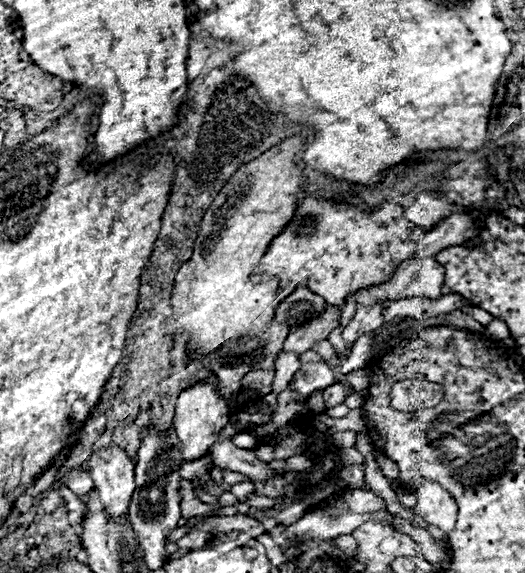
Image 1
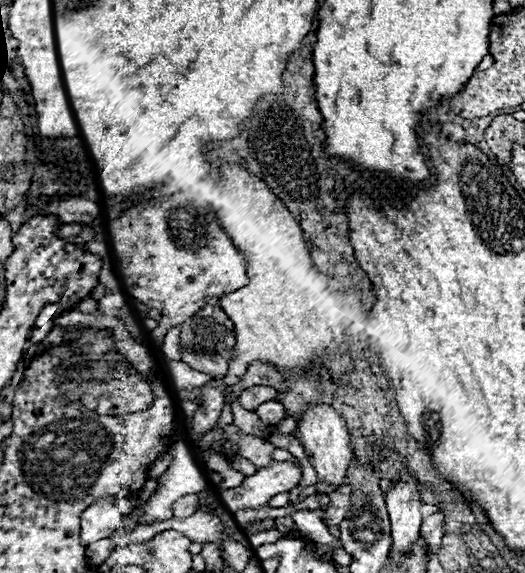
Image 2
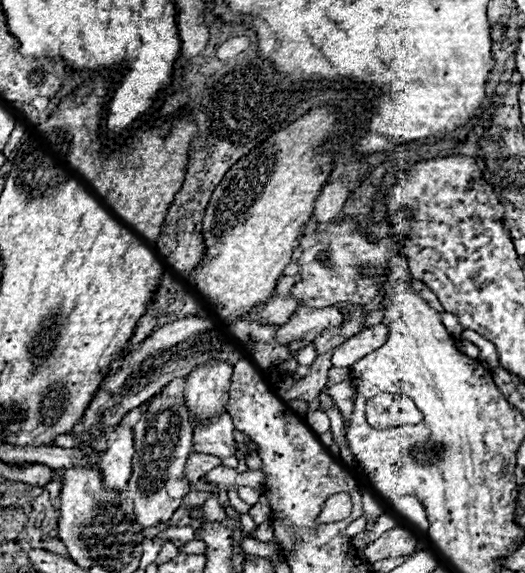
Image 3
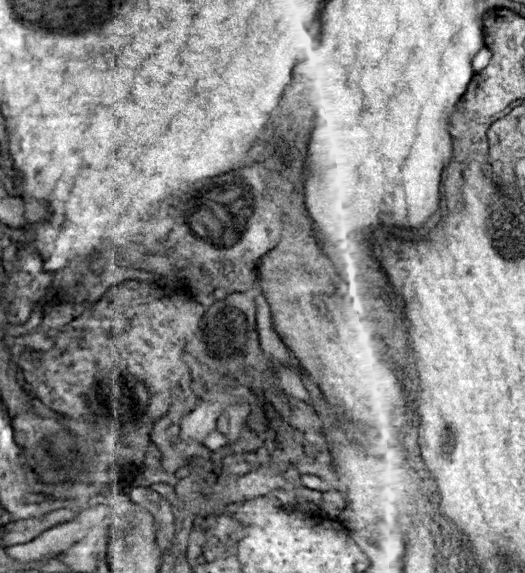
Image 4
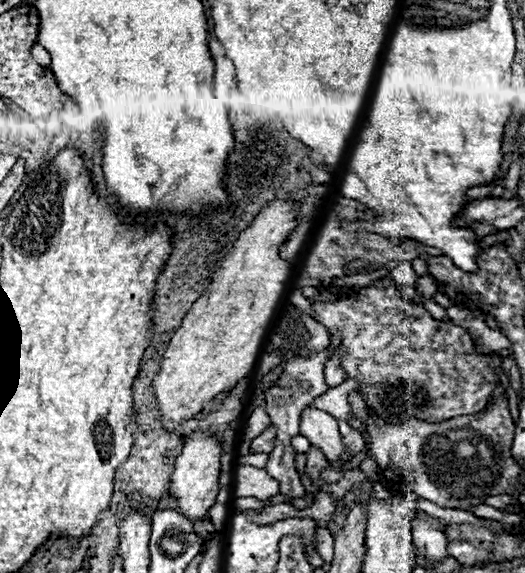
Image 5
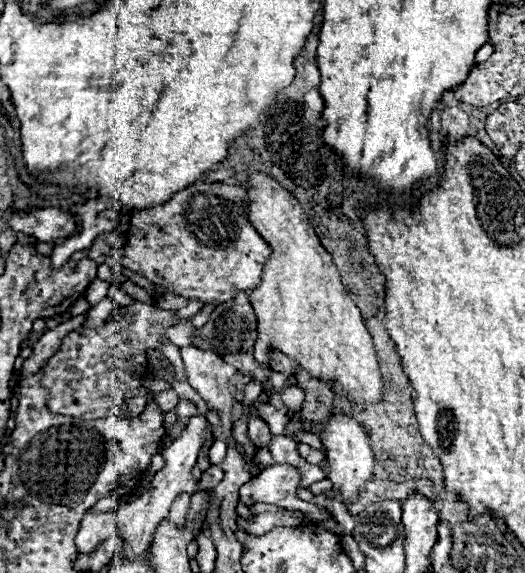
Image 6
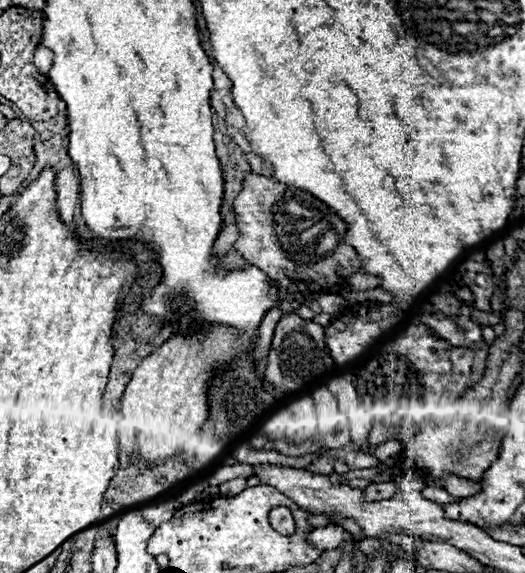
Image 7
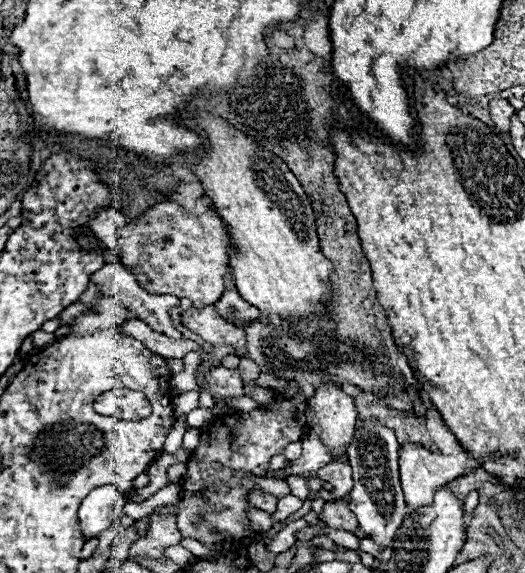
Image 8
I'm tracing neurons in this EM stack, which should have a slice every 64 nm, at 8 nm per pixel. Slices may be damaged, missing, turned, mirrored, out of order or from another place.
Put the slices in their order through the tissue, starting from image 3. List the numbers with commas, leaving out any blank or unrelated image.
3, 8, 1, 2, 6, 5, 4, 7

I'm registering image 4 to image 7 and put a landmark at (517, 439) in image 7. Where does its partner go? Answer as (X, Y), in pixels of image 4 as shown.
(5, 446)

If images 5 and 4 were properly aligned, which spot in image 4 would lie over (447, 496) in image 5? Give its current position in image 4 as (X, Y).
(75, 494)

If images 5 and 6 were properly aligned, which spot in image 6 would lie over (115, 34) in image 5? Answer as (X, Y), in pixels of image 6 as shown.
(409, 31)

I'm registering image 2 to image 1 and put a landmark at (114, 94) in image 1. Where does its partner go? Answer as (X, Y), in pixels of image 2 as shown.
(396, 101)

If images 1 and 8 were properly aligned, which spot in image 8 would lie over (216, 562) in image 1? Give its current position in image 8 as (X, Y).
(318, 570)

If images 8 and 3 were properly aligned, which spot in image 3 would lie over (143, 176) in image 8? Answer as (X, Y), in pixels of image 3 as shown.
(372, 185)

